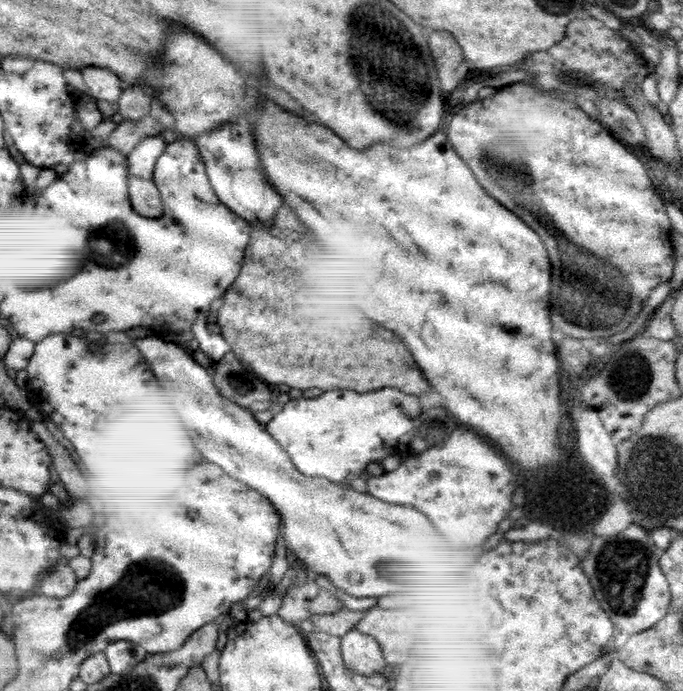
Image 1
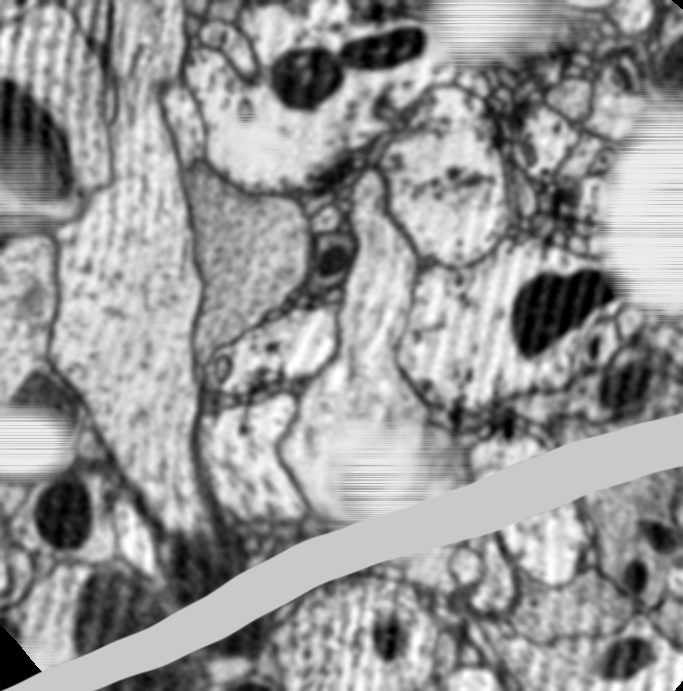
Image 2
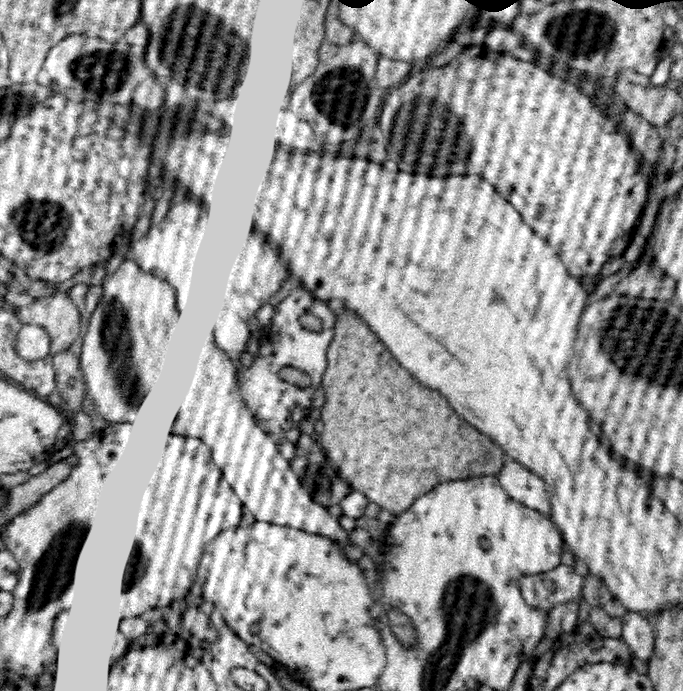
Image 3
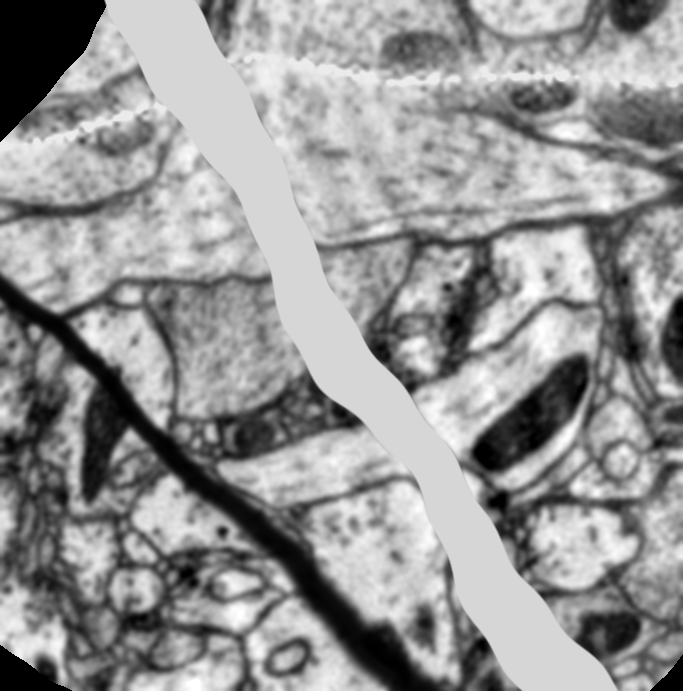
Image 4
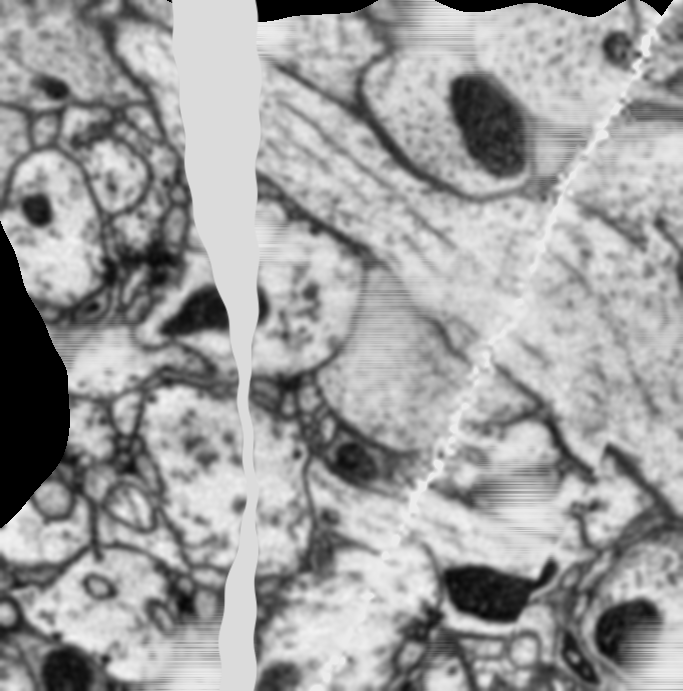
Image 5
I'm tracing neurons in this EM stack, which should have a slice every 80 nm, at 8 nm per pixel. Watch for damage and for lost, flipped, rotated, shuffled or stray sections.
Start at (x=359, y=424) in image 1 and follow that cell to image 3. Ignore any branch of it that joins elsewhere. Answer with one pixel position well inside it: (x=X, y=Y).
(x=277, y=406)

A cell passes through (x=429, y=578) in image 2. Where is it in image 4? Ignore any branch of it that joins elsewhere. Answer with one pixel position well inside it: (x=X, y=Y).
(x=615, y=420)

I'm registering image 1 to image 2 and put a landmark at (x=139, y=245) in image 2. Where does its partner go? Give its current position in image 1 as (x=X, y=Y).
(x=376, y=213)

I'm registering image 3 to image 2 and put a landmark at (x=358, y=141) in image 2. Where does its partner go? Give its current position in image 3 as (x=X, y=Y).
(x=389, y=583)

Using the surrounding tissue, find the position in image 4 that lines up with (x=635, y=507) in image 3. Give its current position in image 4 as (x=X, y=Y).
(x=33, y=238)

